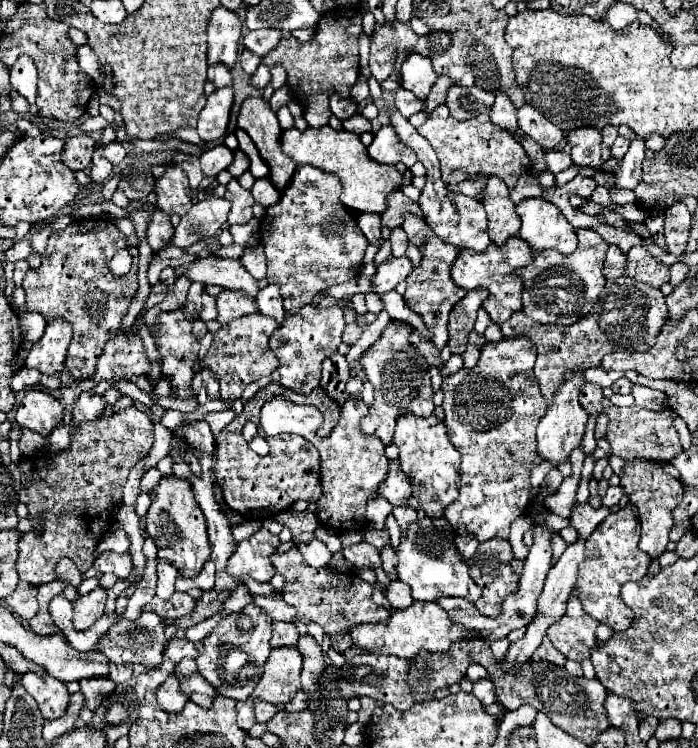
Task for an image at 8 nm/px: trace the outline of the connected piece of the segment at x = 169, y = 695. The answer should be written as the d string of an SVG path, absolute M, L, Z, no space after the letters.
M170 676L158 690L158 704L164 712L180 712L188 700L188 696L184 696L178 688L178 680L174 676Z

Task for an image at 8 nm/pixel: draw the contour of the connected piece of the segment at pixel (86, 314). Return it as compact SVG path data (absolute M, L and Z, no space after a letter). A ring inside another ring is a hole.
M96 218L96 226L92 220L74 220L64 230L58 230L50 236L46 252L42 254L42 264L30 270L22 282L26 290L26 306L32 312L40 312L48 322L54 318L64 318L72 326L72 342L68 346L66 368L78 380L90 378L96 368L98 352L102 352L102 344L114 336L120 328L120 320L126 314L134 292L138 290L138 248L128 246L126 236L102 218ZM128 248L134 264L128 276L116 278L112 276L106 262L120 250Z

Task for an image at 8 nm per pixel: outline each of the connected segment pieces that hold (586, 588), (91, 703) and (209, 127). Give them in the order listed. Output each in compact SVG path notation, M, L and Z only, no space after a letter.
M630 504L614 514L610 514L586 540L586 560L580 564L578 572L578 598L584 612L612 630L626 630L632 622L632 612L620 596L620 588L630 580L642 580L648 574L652 558L638 548L640 542L640 520L636 508Z
M84 678L80 680L80 692L84 694L84 706L94 710L104 696L108 696L114 690L114 682L110 678Z
M218 88L208 96L208 102L198 116L196 126L202 142L210 144L226 134L230 108L232 108L232 88Z

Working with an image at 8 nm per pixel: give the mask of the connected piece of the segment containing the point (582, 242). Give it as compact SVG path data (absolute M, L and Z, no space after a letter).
M576 228L578 248L572 254L560 254L554 250L542 250L534 256L532 264L514 270L522 280L522 312L540 324L564 324L570 326L598 302L600 290L606 278L602 276L602 264L608 244L602 236L590 228Z

